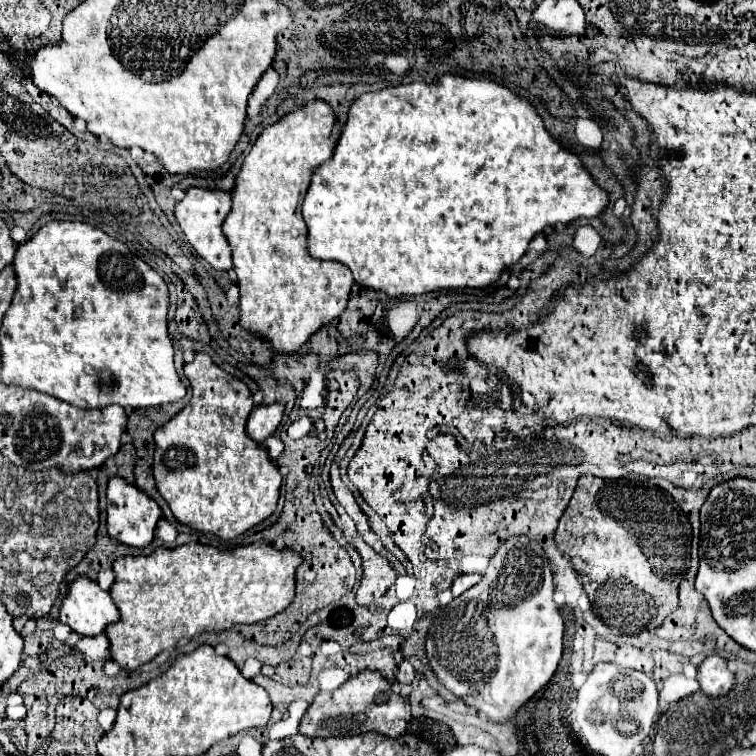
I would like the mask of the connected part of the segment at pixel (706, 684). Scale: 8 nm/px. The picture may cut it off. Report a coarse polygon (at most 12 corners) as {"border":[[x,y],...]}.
{"border":[[719,655],[705,657],[697,681],[709,697],[729,693],[733,673]]}

